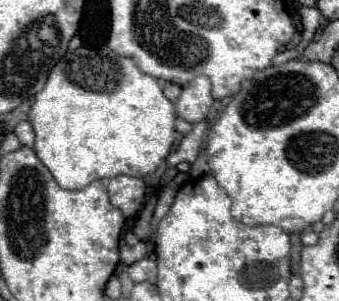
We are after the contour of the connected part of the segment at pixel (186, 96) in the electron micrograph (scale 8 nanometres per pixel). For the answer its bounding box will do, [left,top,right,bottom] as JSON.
[176,75,214,123]

